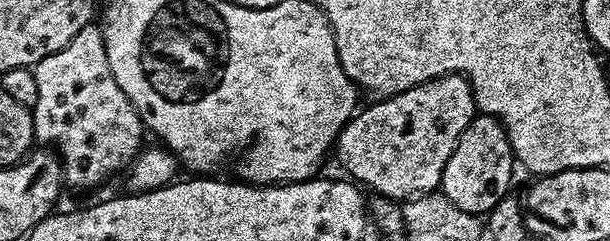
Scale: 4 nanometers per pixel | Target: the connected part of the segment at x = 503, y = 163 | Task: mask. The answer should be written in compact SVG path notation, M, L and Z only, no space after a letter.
M479 114L461 132L453 156L443 169L441 192L459 209L476 216L486 215L501 199L508 197L511 186L513 155L507 130L499 119L490 114Z

